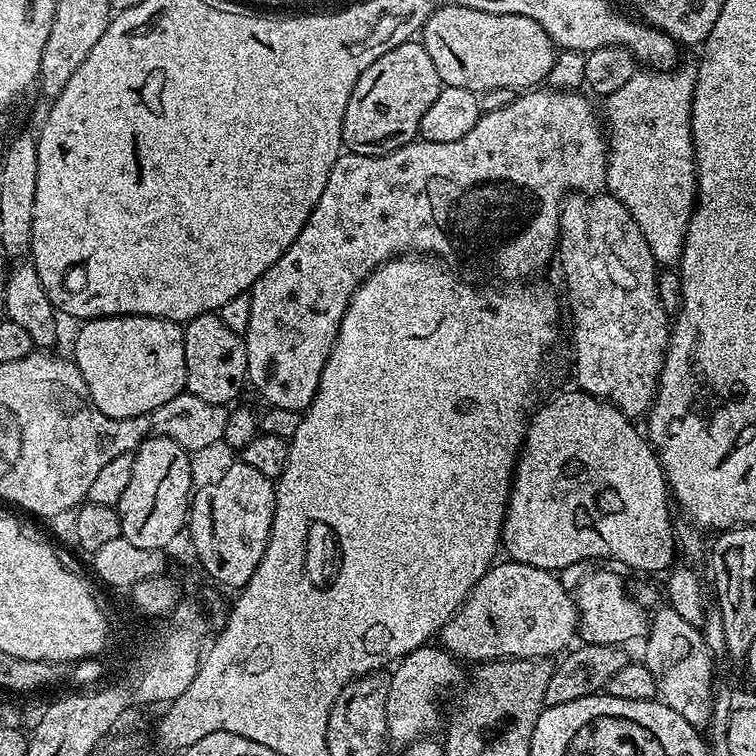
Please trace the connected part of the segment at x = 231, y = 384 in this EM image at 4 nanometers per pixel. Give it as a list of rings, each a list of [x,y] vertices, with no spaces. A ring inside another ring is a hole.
[[[207,312],[187,321],[183,325],[183,330],[186,350],[186,391],[202,398],[202,402],[214,402],[225,406],[236,402],[231,400],[239,398],[240,391],[246,388],[248,378],[248,359],[243,336],[234,334],[234,330],[230,330],[230,326],[226,326],[226,322],[222,322],[220,315],[214,312]]]

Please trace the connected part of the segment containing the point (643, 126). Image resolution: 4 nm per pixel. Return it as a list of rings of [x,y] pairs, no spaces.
[[[677,66],[671,70],[638,70],[630,82],[602,100],[602,120],[606,125],[608,142],[607,191],[618,198],[626,210],[630,210],[660,266],[679,265],[688,223],[696,208],[696,150],[692,141],[695,86],[696,68],[692,66]]]

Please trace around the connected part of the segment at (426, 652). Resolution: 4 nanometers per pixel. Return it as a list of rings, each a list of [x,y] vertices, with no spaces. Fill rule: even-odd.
[[[425,646],[414,650],[409,656],[405,656],[391,669],[388,677],[389,694],[386,698],[387,739],[391,743],[396,743],[396,746],[407,746],[415,740],[435,733],[432,731],[439,724],[441,727],[442,724],[442,716],[440,720],[440,695],[451,684],[457,683],[456,685],[459,685],[461,683],[461,665],[456,657],[444,651],[443,647],[432,647]]]

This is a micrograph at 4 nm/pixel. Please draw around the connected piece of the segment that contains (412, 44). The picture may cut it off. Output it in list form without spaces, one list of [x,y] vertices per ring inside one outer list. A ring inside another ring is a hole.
[[[413,38],[402,46],[394,46],[394,50],[382,54],[382,58],[378,58],[378,62],[371,64],[358,78],[342,118],[343,147],[363,156],[384,156],[413,143],[420,135],[422,114],[430,110],[441,87],[434,61],[430,54],[426,54],[419,39]]]

